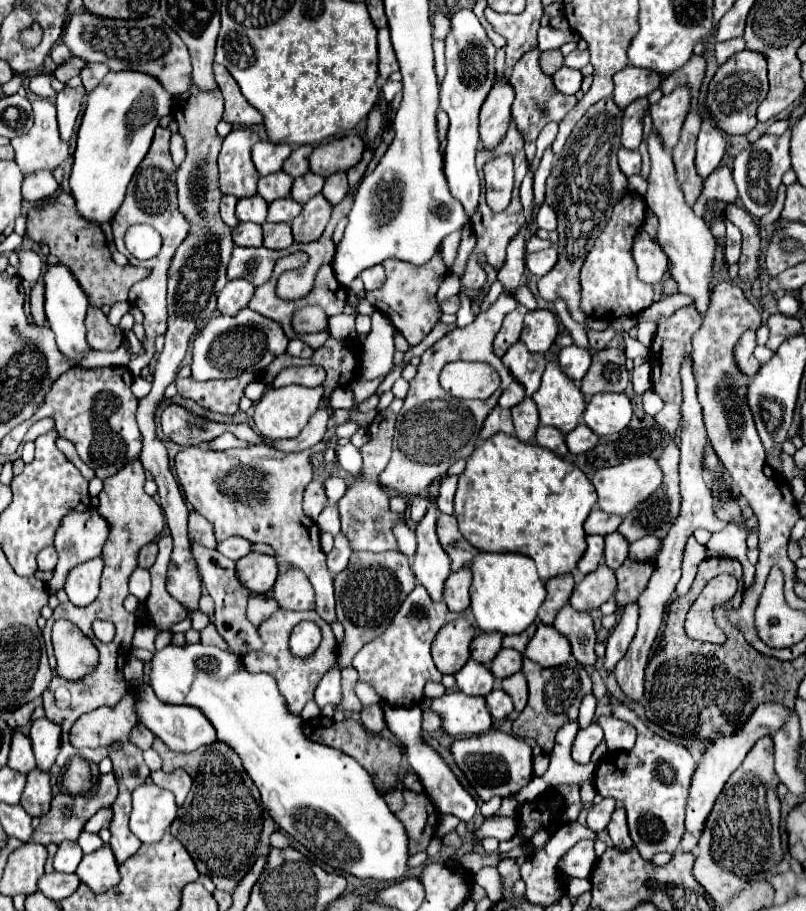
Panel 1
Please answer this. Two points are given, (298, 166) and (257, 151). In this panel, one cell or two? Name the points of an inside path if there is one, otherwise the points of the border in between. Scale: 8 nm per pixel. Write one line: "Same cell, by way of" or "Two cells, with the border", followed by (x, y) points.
Two cells, with the border (282, 171), (284, 162), (288, 159), (288, 156), (291, 156), (293, 147)

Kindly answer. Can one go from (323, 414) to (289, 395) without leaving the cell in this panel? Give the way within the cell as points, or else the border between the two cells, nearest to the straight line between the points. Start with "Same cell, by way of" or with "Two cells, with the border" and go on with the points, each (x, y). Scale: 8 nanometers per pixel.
Two cells, with the border (271, 441), (296, 439), (296, 436), (300, 435), (300, 432), (310, 421), (310, 418), (317, 412), (317, 409), (321, 408)

